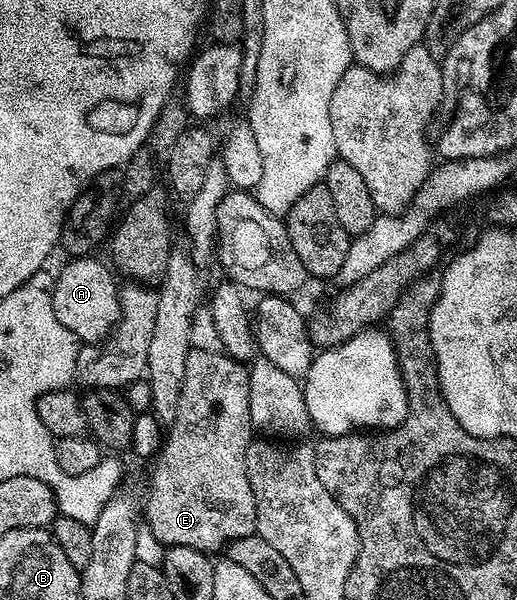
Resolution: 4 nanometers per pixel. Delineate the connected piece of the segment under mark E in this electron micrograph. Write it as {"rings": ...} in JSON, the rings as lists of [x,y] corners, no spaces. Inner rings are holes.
{"rings":[[[190,347],[189,357],[185,363],[185,377],[181,383],[181,393],[177,403],[177,413],[164,437],[159,455],[156,457],[157,469],[154,470],[153,477],[149,480],[149,493],[146,494],[145,500],[143,496],[143,524],[147,531],[162,546],[189,546],[208,554],[216,554],[215,552],[219,551],[221,547],[222,551],[239,538],[254,535],[257,530],[257,511],[255,510],[255,496],[251,490],[251,482],[247,478],[247,446],[252,444],[254,439],[255,429],[251,422],[251,406],[249,405],[249,368],[242,361],[226,355],[224,351],[212,352]]]}

